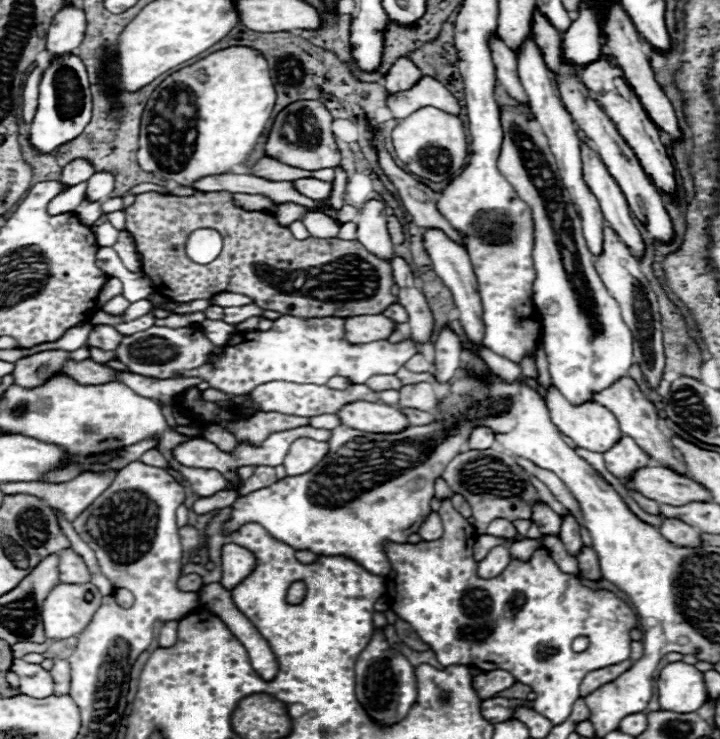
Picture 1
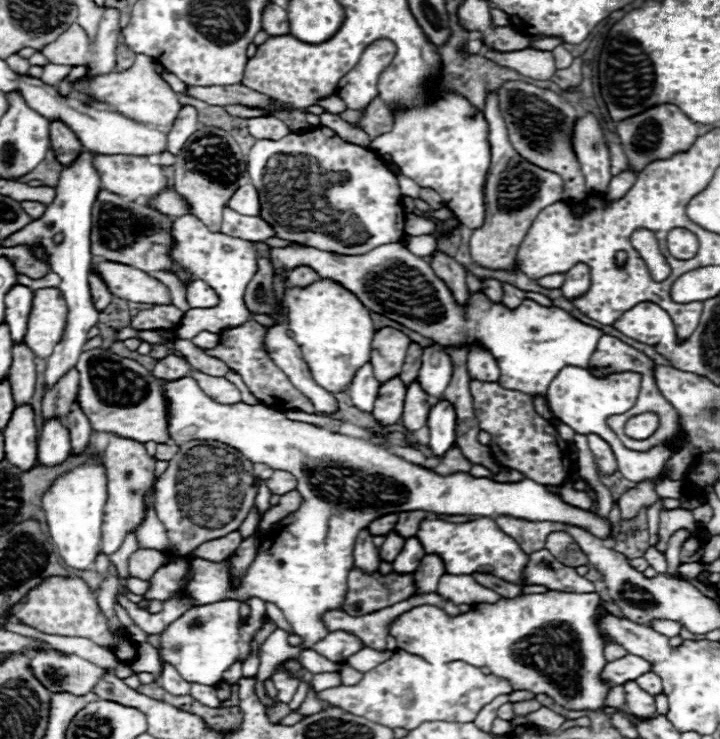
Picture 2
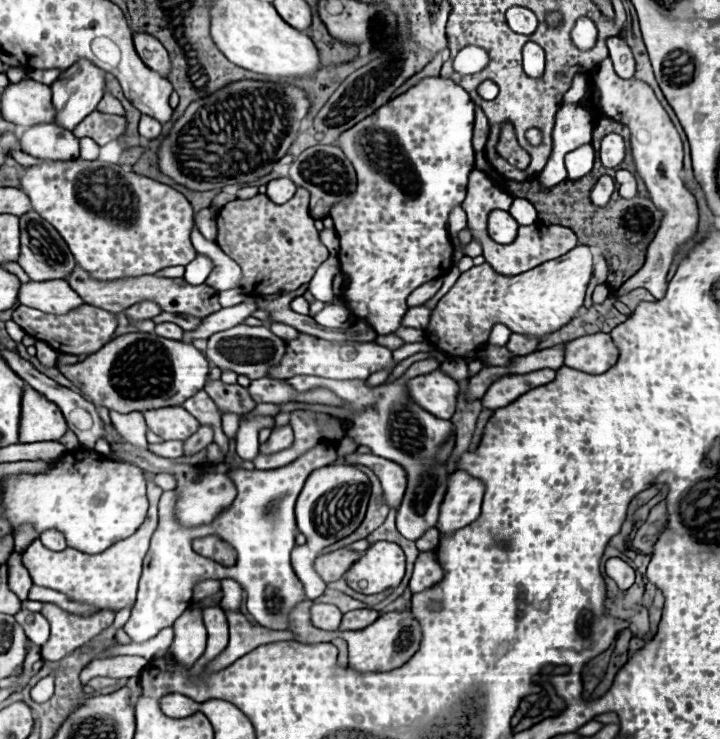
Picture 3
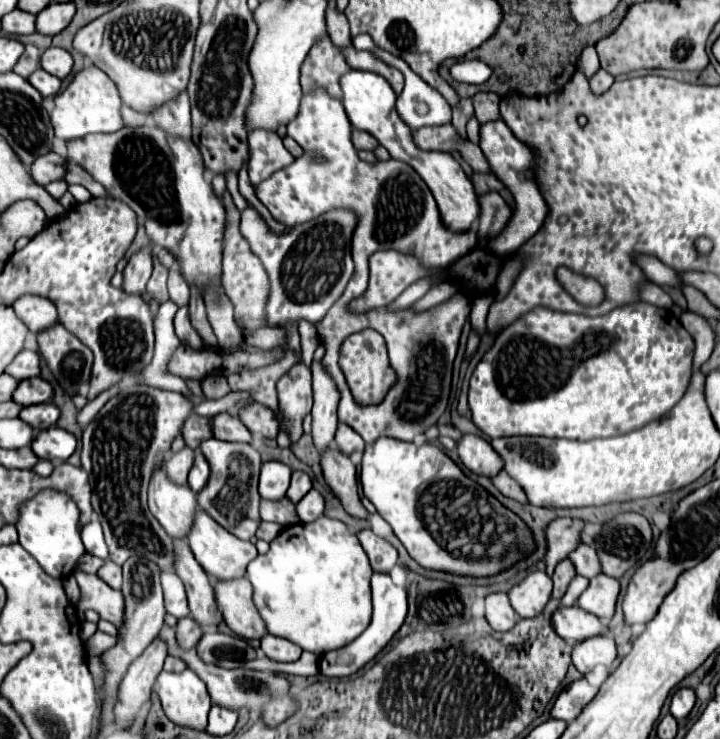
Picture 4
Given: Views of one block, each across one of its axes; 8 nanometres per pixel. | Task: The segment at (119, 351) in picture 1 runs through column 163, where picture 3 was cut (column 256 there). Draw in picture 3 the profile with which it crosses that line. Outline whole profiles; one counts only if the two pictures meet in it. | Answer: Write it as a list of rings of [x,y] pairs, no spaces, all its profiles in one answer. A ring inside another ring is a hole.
[[[238,324],[230,330],[216,332],[208,338],[208,348],[204,350],[206,358],[222,368],[222,370],[234,370],[236,374],[248,376],[250,380],[264,378],[270,368],[278,366],[286,354],[286,342],[270,332],[268,326],[244,326]]]

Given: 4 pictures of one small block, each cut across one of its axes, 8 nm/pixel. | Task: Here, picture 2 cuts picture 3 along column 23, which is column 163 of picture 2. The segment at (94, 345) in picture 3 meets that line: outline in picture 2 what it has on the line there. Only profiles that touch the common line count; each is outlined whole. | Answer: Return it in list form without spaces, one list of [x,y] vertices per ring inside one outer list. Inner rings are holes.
[[[154,306],[150,310],[142,310],[136,316],[132,316],[130,326],[134,330],[172,330],[180,324],[182,320],[182,310],[176,306]]]

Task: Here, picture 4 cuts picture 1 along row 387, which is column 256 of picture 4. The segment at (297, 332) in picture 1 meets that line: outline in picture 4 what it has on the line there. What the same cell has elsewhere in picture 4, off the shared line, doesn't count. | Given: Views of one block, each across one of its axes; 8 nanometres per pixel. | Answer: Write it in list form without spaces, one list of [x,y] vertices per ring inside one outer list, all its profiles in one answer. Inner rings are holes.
[[[248,206],[242,212],[240,232],[246,238],[246,242],[250,244],[250,250],[254,252],[254,256],[260,258],[260,262],[268,274],[268,282],[270,282],[270,294],[268,294],[268,300],[264,306],[264,324],[266,326],[276,328],[276,326],[286,326],[286,324],[298,324],[300,320],[308,320],[308,322],[316,324],[326,316],[326,312],[342,296],[342,292],[346,290],[346,286],[350,282],[350,276],[354,274],[354,262],[352,262],[350,250],[352,250],[352,236],[354,236],[356,224],[358,224],[358,214],[354,210],[334,208],[304,224],[296,224],[296,226],[288,228],[288,232],[284,232],[284,234],[276,234],[254,208]]]

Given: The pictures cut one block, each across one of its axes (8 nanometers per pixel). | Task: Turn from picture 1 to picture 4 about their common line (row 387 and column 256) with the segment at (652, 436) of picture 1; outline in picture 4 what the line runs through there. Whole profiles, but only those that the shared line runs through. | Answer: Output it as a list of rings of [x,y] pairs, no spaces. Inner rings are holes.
[[[244,576],[232,580],[214,580],[214,598],[222,610],[224,622],[234,634],[246,640],[264,636],[266,628],[258,616],[258,610],[252,606],[252,588]]]

